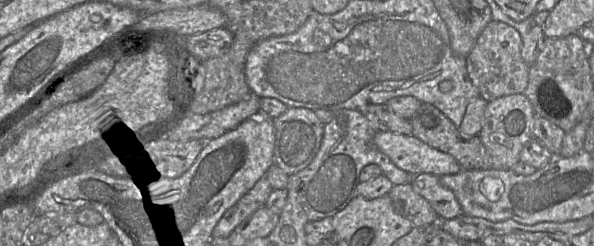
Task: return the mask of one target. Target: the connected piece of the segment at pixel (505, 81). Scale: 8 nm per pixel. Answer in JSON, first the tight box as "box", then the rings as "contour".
{"box":[466,20,529,101],"contour":[[[492,20],[482,31],[471,52],[466,57],[466,68],[480,96],[492,101],[501,96],[521,94],[527,87],[529,66],[521,56],[523,37],[513,27]]]}

